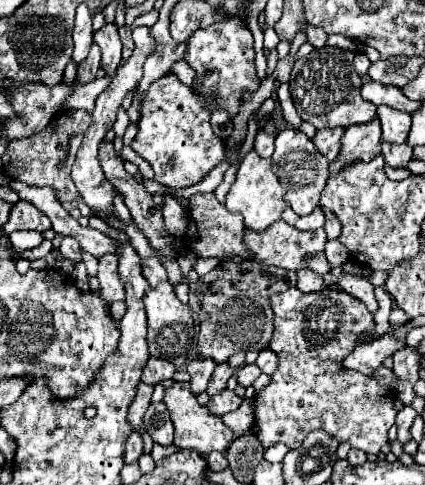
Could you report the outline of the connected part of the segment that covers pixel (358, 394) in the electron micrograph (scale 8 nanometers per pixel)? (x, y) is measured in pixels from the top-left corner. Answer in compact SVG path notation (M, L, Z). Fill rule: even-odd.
M289 288L287 292L273 294L273 338L269 342L269 350L273 350L279 358L277 370L271 374L271 382L257 392L255 396L255 424L253 434L267 450L269 446L283 442L285 446L299 448L311 430L323 428L331 436L341 442L349 440L353 448L379 454L387 444L387 432L395 424L395 400L389 386L377 382L373 376L365 376L353 370L341 370L341 360L355 348L357 338L375 326L373 314L365 308L363 302L355 300L343 290L323 290L315 294L303 294L297 288Z

